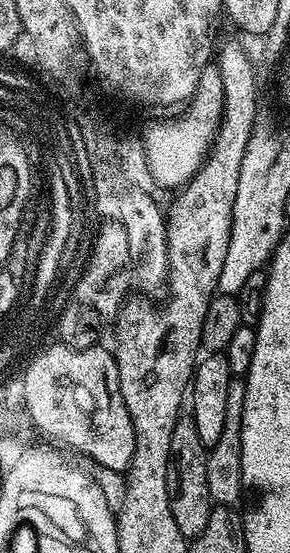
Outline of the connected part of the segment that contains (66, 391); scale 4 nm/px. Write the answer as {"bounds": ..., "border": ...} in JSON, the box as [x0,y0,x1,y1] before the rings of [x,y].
{"bounds":[21,342,135,473],"border":[[[58,342],[52,344],[52,348],[37,353],[21,372],[24,402],[34,427],[57,443],[80,452],[83,458],[126,473],[135,449],[135,427],[131,420],[115,420],[111,413],[111,396],[113,400],[119,391],[112,349],[96,346],[73,350]]]}

